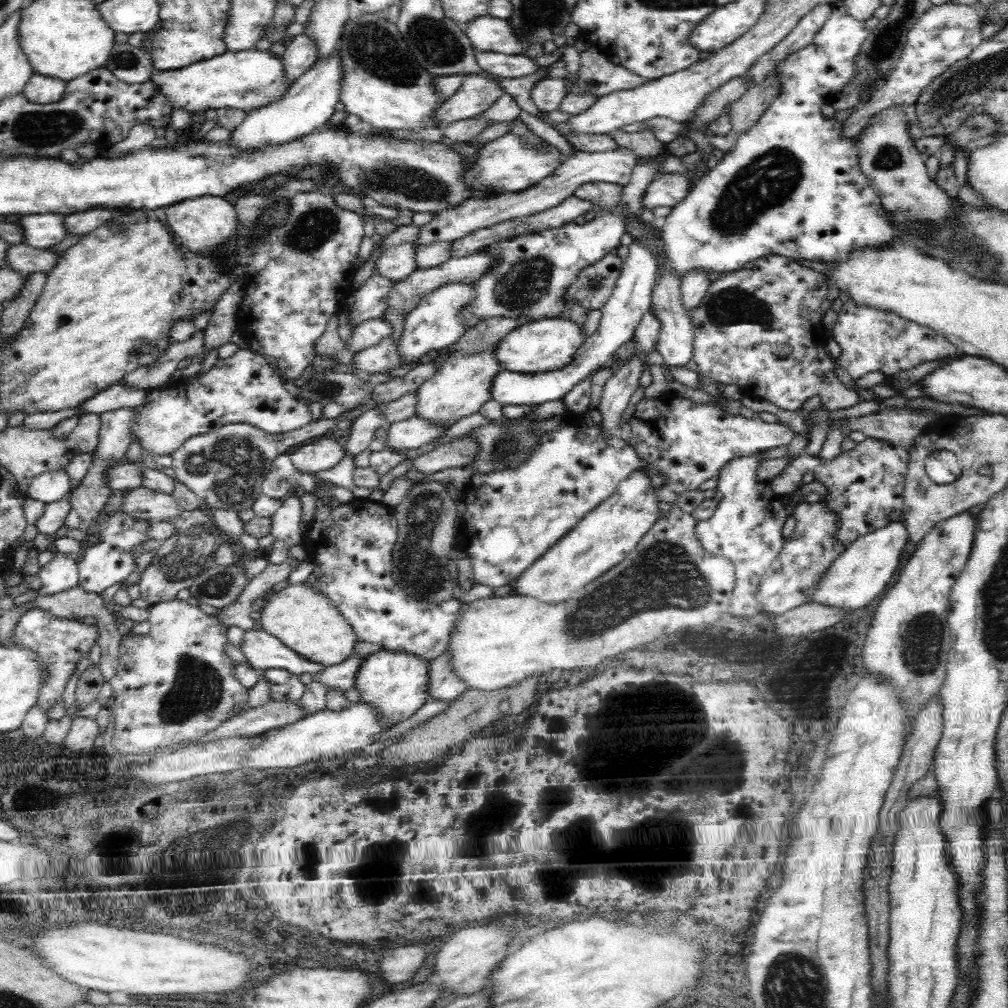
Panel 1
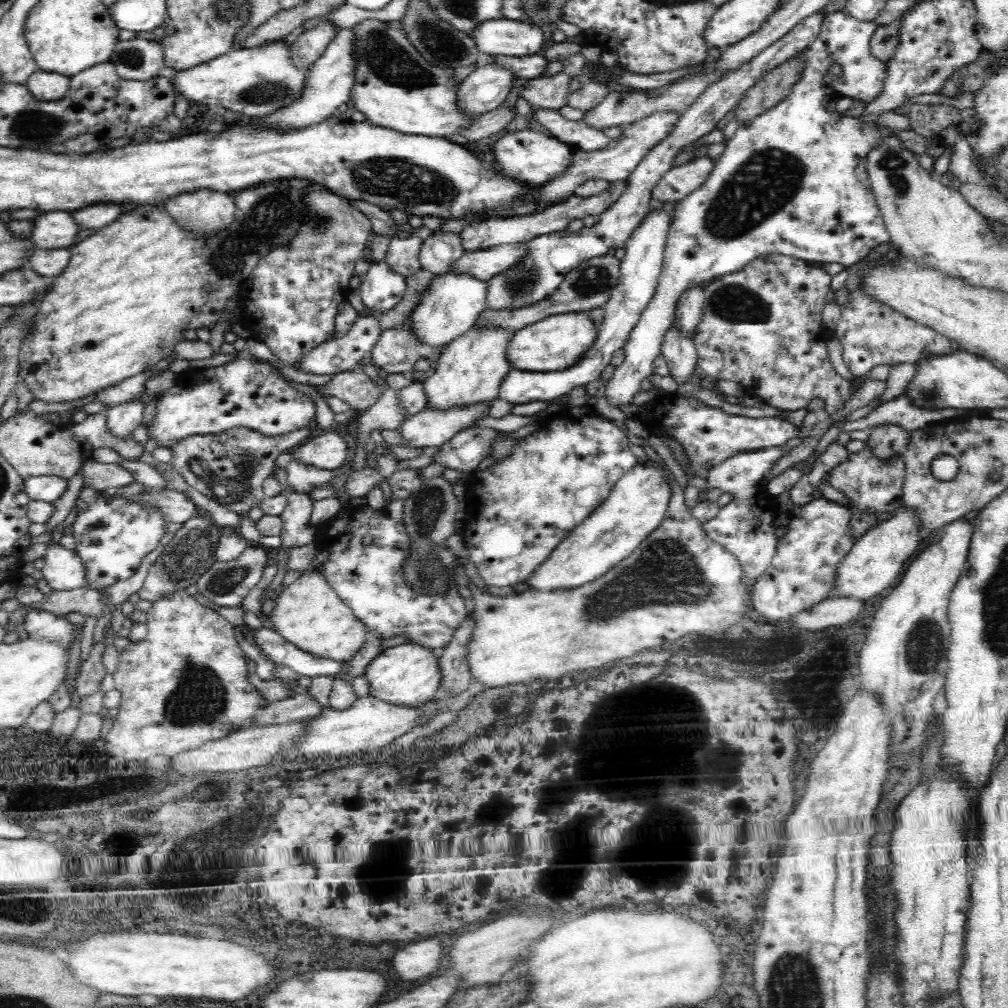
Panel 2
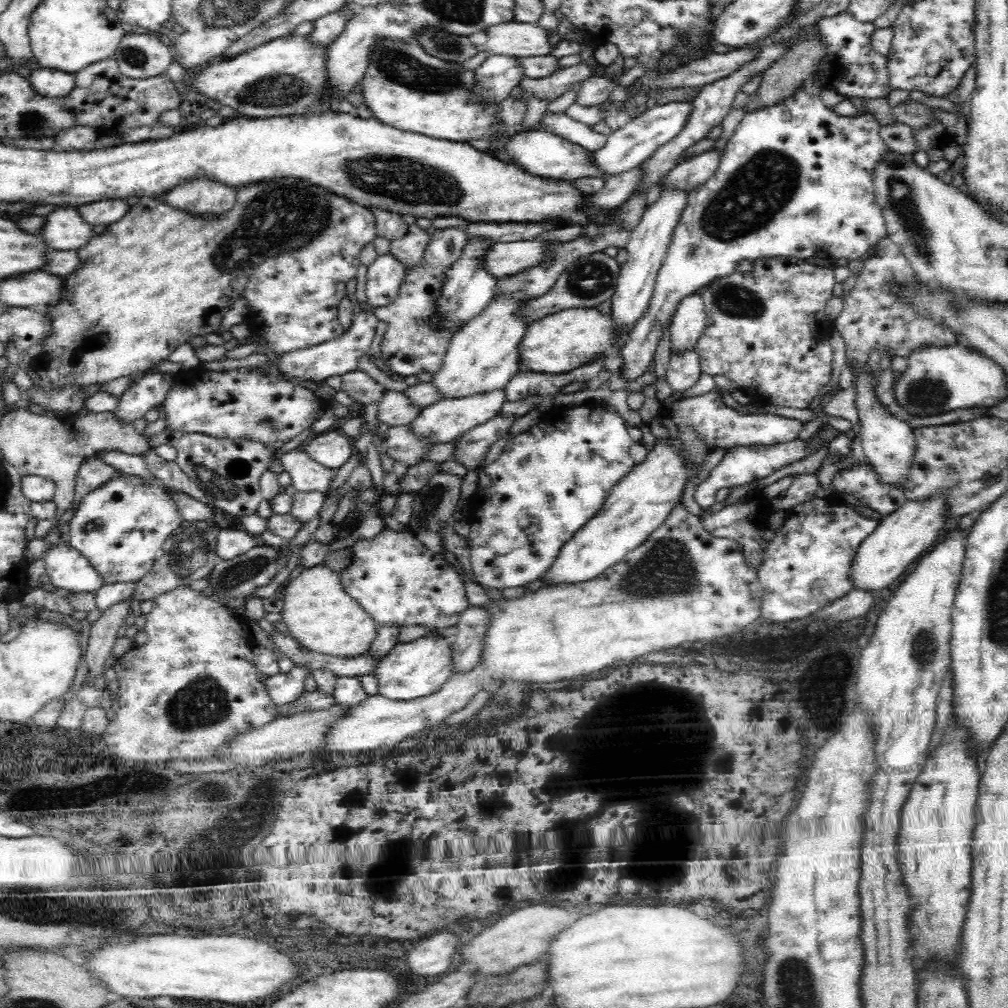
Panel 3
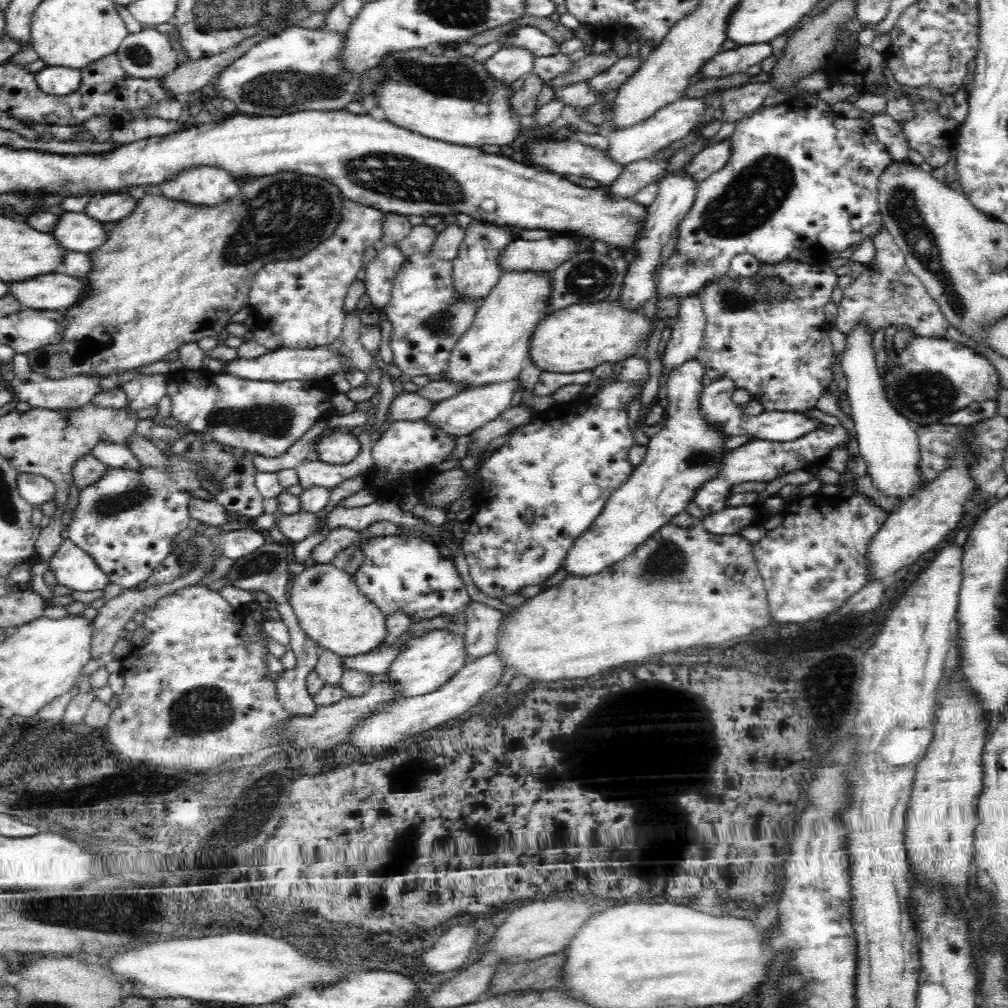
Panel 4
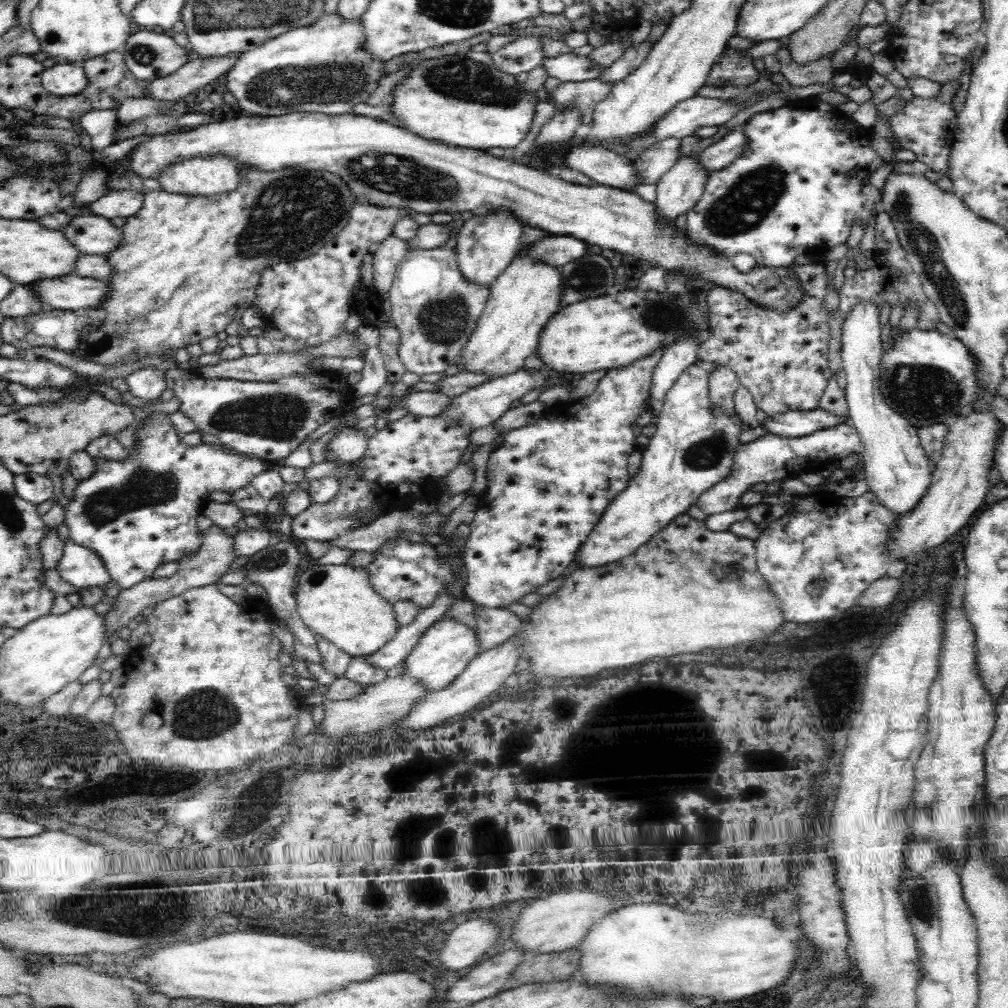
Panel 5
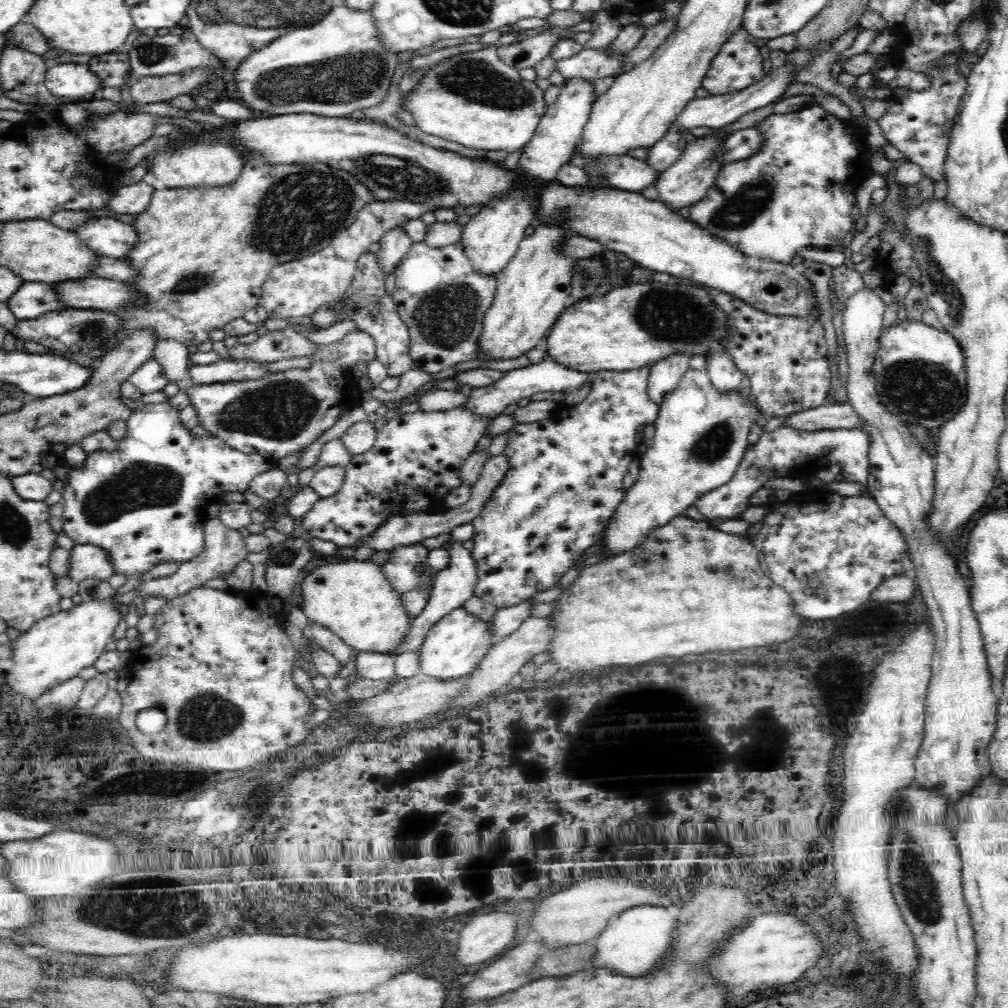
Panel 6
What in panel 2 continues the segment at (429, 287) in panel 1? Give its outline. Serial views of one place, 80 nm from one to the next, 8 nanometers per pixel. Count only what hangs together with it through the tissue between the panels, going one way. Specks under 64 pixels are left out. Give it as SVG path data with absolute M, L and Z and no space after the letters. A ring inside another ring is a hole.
M516 244L496 245L486 250L464 253L450 264L448 273L460 273L484 282L512 268L524 256L524 247Z

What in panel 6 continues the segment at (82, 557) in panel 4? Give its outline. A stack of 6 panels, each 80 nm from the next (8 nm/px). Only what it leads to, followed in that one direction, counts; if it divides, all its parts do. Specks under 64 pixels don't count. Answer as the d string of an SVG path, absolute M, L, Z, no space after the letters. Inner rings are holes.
M73 543L71 547L66 576L79 584L87 578L107 581L113 575L112 560L104 549L92 544Z

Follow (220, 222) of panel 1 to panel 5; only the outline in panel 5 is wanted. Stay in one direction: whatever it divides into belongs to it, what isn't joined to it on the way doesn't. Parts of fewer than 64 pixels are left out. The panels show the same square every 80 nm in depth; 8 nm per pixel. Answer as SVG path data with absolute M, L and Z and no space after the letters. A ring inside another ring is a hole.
M213 154L212 157L191 157L185 161L168 165L161 170L159 176L160 188L169 193L187 194L191 197L211 197L221 193L232 192L240 184L236 161L228 159L223 154Z

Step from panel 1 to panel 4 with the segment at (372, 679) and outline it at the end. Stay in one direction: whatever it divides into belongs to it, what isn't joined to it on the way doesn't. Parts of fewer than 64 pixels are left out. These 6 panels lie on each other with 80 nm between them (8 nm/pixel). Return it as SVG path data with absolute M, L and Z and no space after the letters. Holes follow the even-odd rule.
M430 630L421 637L413 637L396 654L388 670L386 683L394 689L394 695L415 697L436 692L448 682L464 664L464 642L462 636L450 634L448 630Z

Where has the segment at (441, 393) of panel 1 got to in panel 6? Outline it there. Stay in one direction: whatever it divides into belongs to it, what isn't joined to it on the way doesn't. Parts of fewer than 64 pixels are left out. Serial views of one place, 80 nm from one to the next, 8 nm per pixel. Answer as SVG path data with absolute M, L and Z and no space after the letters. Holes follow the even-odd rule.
M536 223L534 234L520 241L512 260L496 276L499 284L491 308L485 314L476 360L512 360L542 346L552 324L570 303L575 260L559 252L560 242L570 232L556 224Z

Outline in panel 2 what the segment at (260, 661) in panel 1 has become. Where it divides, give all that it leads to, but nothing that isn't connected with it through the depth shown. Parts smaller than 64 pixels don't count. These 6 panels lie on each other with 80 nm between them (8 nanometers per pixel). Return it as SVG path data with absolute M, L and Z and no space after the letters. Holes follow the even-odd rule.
M268 627L251 630L250 634L259 651L276 665L284 665L300 676L336 676L344 672L345 662L316 657L304 652Z

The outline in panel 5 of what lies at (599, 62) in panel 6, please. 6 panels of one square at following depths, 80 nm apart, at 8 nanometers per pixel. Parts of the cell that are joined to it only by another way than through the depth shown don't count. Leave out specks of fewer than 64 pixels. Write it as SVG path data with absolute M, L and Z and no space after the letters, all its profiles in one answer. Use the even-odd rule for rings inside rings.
M572 52L554 58L543 57L540 65L547 77L556 78L561 83L593 80L602 75L602 70L598 65L592 65L588 57L576 56Z

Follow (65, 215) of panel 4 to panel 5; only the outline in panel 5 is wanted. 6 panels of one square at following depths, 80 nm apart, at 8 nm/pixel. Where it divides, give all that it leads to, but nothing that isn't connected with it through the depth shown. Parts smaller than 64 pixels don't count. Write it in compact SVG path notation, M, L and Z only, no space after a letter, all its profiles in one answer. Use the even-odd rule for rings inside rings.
M92 214L70 216L64 230L60 231L79 249L81 254L105 256L118 248L122 242L122 229L112 225L110 220Z

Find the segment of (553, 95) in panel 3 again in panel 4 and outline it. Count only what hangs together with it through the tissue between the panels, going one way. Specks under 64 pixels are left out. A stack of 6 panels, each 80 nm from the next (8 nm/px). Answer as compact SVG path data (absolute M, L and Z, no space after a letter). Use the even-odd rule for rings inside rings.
M614 49L601 55L595 55L594 53L585 55L583 58L573 63L564 76L547 81L547 84L556 92L560 87L567 87L577 82L588 81L590 78L611 68L613 64L616 64L618 59Z

